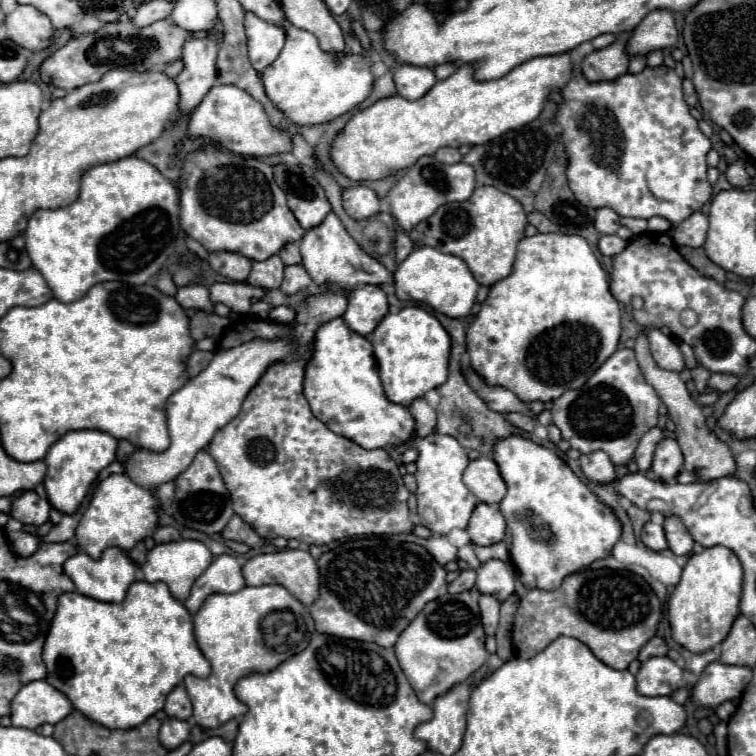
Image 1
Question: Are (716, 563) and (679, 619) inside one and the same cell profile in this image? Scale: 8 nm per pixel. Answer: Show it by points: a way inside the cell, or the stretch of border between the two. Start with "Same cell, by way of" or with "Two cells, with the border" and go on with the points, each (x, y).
Same cell, by way of (721, 570), (684, 606)

